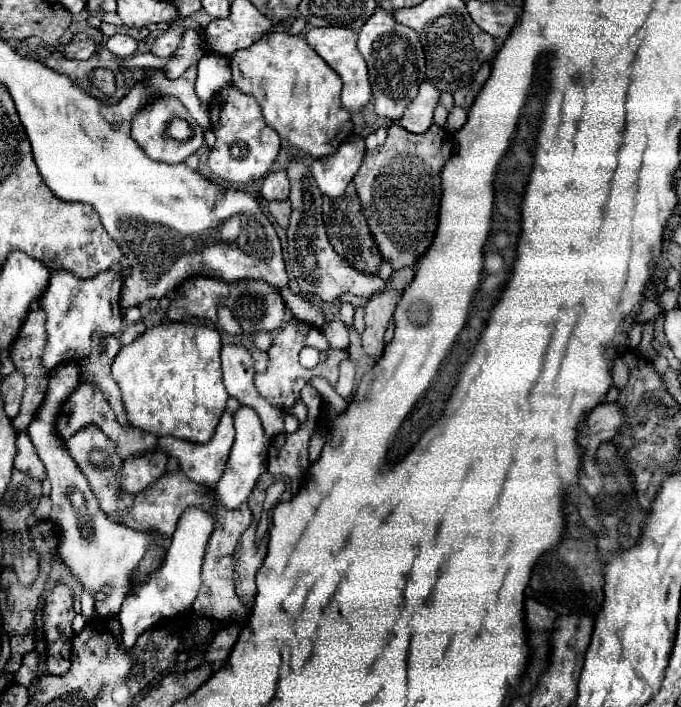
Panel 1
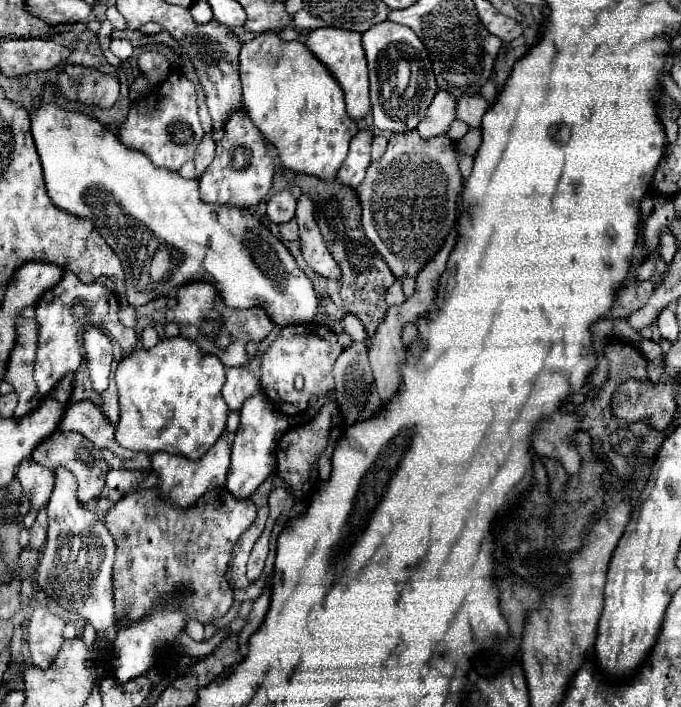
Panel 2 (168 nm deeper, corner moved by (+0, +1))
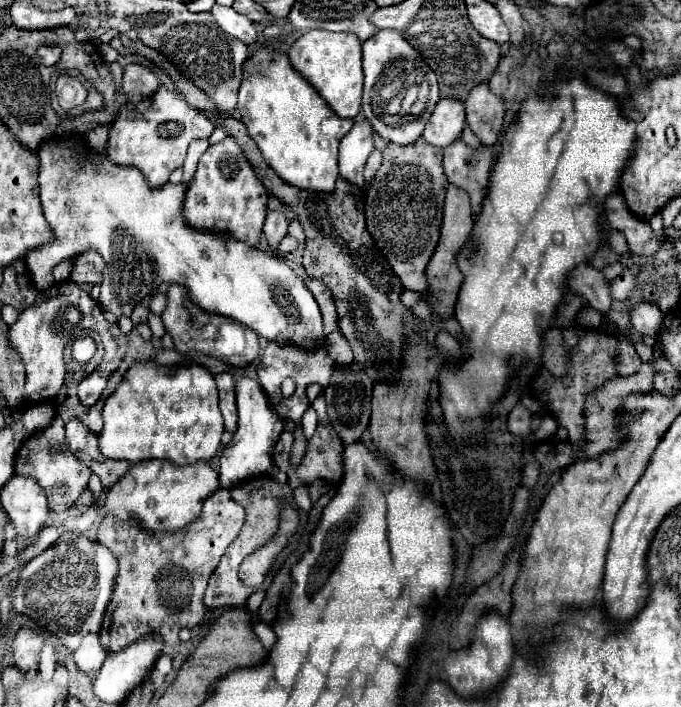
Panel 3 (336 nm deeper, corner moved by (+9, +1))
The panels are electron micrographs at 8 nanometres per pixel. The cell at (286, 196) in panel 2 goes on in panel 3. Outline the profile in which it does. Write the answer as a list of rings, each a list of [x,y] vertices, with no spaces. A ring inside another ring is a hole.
[[[269,212],[267,214],[263,234],[269,242],[271,254],[279,254],[279,242],[287,236],[287,226],[289,226],[289,220],[283,212]]]

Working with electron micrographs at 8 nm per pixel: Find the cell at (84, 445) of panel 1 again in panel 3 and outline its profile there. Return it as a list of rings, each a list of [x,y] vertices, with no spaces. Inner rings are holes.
[[[56,415],[47,428],[35,432],[21,444],[21,448],[17,450],[17,458],[15,458],[15,472],[21,476],[29,476],[29,478],[33,476],[43,486],[43,490],[47,492],[49,508],[53,512],[65,512],[83,494],[83,490],[87,488],[87,480],[91,476],[87,465],[73,458],[73,454],[67,450],[64,427],[65,422]]]

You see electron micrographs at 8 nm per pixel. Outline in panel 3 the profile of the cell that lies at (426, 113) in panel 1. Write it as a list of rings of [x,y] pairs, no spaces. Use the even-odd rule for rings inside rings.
[[[441,98],[429,126],[425,126],[423,138],[439,148],[445,148],[459,140],[465,128],[465,104],[453,98]]]

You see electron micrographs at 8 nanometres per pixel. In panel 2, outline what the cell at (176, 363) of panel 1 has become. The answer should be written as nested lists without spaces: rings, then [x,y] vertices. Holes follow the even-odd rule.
[[[184,336],[164,338],[154,348],[136,348],[132,354],[122,358],[116,368],[114,380],[120,394],[120,422],[116,424],[116,440],[120,446],[154,454],[166,450],[198,460],[206,450],[220,438],[226,428],[228,406],[222,398],[222,386],[226,378],[226,366],[212,354],[204,354],[200,346]]]

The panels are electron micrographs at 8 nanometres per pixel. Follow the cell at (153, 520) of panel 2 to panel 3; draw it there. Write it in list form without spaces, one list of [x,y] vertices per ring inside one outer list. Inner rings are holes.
[[[223,488],[213,492],[213,496],[205,500],[201,518],[197,518],[197,522],[191,522],[189,526],[185,526],[185,530],[177,534],[145,534],[145,530],[137,530],[135,526],[121,526],[117,518],[103,518],[97,536],[99,536],[99,542],[105,544],[119,560],[119,576],[117,576],[117,586],[107,606],[103,626],[99,632],[101,646],[109,652],[117,652],[137,642],[143,636],[157,634],[165,644],[163,652],[175,658],[179,652],[179,630],[197,626],[203,620],[203,614],[205,614],[203,594],[205,594],[207,582],[213,570],[217,568],[221,556],[229,548],[229,544],[241,532],[243,522],[245,522],[243,506],[233,502],[229,496],[229,490],[223,490]]]

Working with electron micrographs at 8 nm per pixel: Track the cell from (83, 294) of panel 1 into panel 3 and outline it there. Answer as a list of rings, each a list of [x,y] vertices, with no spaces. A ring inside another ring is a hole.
[[[75,282],[53,284],[49,290],[39,292],[39,298],[33,306],[19,314],[17,322],[9,328],[9,344],[21,356],[25,364],[25,390],[23,400],[31,404],[53,400],[63,382],[65,382],[65,362],[63,348],[71,338],[81,336],[83,332],[95,332],[101,340],[105,340],[105,360],[113,360],[113,368],[119,366],[127,352],[127,336],[121,334],[119,326],[105,320],[103,310],[87,292],[79,288]]]

